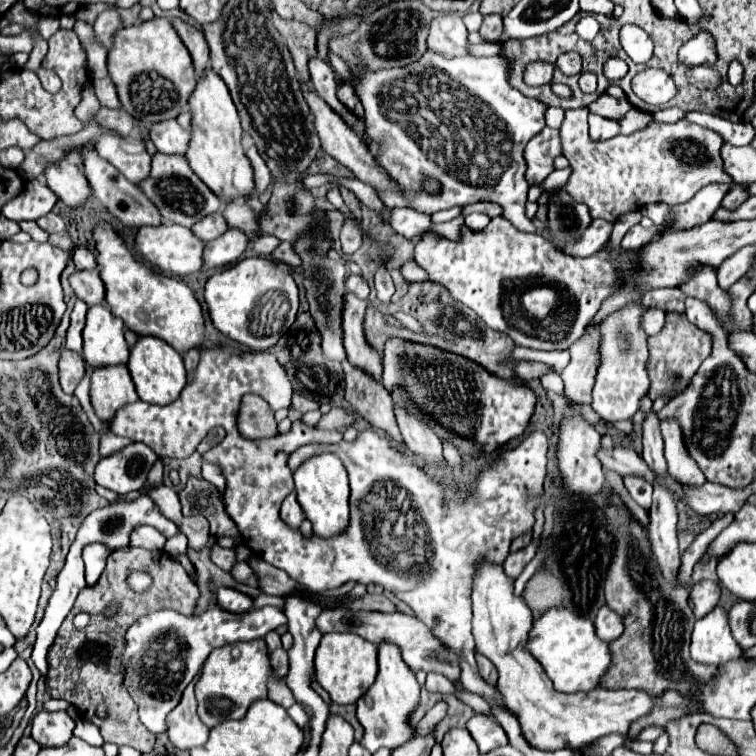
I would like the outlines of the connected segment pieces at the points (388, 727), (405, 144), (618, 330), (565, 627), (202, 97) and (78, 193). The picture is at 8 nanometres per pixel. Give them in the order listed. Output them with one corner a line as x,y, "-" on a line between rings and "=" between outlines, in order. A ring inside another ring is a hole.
382,642
378,646
378,676
374,684
368,688
368,692
356,702
358,720
364,726
364,738
360,740
360,744
366,750
376,752
378,748
394,750
402,746
402,742
408,742
408,738
412,736
412,728
408,726
408,716
418,706
418,694
420,694
420,684
416,682
414,672
402,660
398,646
=
428,50
428,54
424,54
418,62
404,68
380,70
380,72
358,70
356,94
366,110
364,116
366,134
370,134
368,148
374,154
376,162
386,168
386,172
398,182
402,190
402,192
380,192
380,198
388,208
404,206
432,214
436,210
488,200
500,204
504,208
502,216
514,222
514,226
520,226
520,230
538,232
550,240
546,230
538,230
533,220
526,218
524,204
526,204
528,186
542,184
550,176
550,172
554,172
554,158
562,154
560,138
558,138
558,130
546,126
544,116
548,106
536,98
528,98
520,94
520,90
516,90
510,84
508,58
462,56
448,60
-
426,178
434,178
440,184
438,194
426,192
426,188
422,186
=
636,302
634,306
626,306
626,310
612,314
610,318
606,318
608,322
602,324
602,336
604,336
600,346
602,362
592,390
592,408
607,421
632,421
638,411
642,394
646,394
650,386
646,374
648,348
646,348
646,336
640,330
640,314
642,314
642,304
=
550,608
538,620
534,620
528,634
526,650
542,664
548,678
554,682
558,692
578,692
598,686
598,678
606,672
610,664
608,644
596,638
592,620
578,618
566,608
=
206,68
206,72
198,78
198,84
188,98
188,106
192,112
192,138
186,150
186,160
190,168
200,176
200,180
210,190
216,190
216,194
224,196
226,200
236,200
252,194
254,192
252,166
250,160
244,156
240,144
242,128
238,112
230,98
228,86
212,68
=
58,160
46,168
46,182
58,200
62,200
68,208
82,208
92,196
86,176
68,160

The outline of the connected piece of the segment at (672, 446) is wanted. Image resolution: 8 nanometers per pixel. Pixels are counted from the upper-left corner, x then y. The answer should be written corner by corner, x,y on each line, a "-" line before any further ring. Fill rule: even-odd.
674,418
660,420
660,430
662,430
662,438
664,438
664,456
668,460
668,472
678,482
702,486
706,482
706,478
704,478
702,470
698,468
698,464
694,462
694,458
690,458
690,454
686,450
684,434
682,434
678,420
674,420

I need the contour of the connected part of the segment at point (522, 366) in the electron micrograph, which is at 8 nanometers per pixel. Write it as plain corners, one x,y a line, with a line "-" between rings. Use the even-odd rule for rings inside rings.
520,362
516,368
514,368
514,374
520,378
520,380
532,380
532,378
540,378
548,372
554,372
552,366
548,364
542,364
542,362

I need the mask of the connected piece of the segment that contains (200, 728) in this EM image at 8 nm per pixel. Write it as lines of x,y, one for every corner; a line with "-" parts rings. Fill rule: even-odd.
201,672
194,677
190,686
186,686
182,700
166,716
166,736
174,746
178,746
182,750
202,746
208,740
208,732
210,732
196,714
196,697
192,692
200,674

